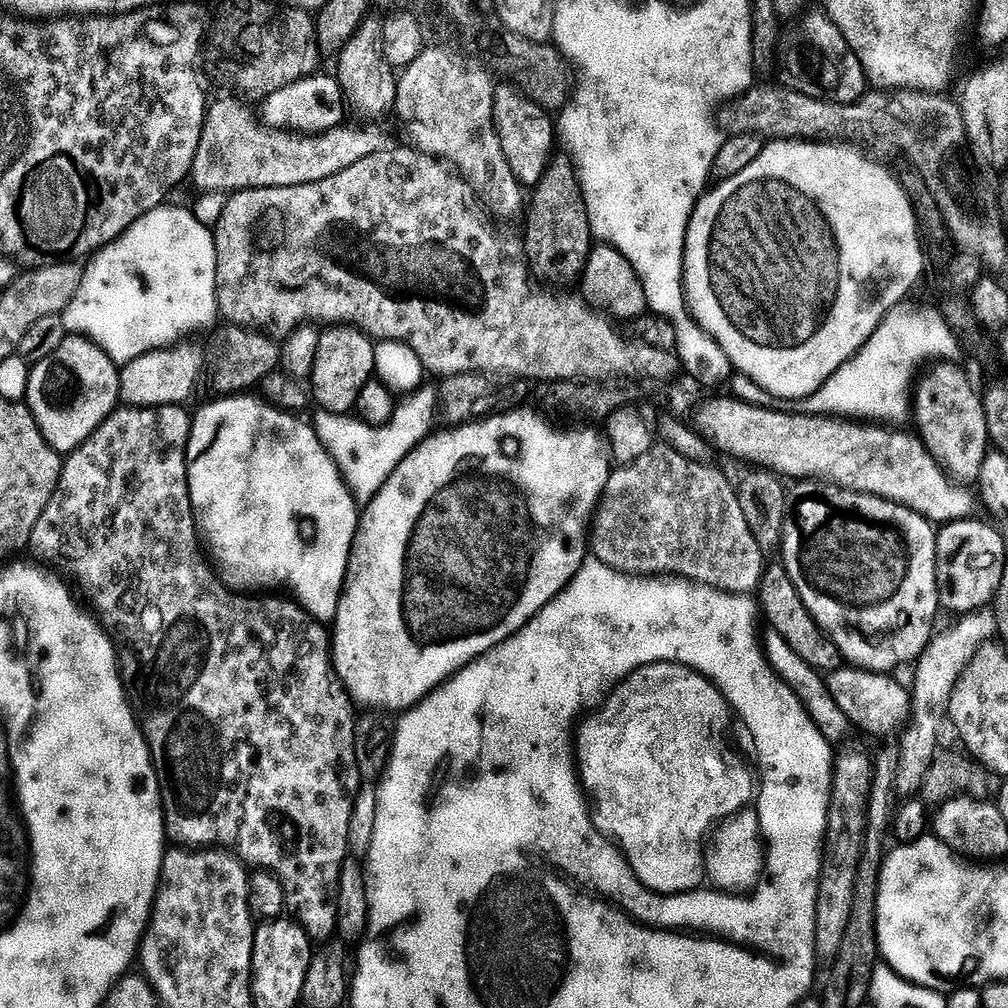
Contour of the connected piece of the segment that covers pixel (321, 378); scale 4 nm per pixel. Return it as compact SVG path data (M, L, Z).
M332 326L320 337L317 358L310 379L310 396L317 406L332 418L344 418L355 409L362 390L373 379L376 344L357 327Z

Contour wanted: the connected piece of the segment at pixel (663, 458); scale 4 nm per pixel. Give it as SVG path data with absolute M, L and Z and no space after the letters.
M653 446L648 452L642 454L632 463L625 463L611 473L608 485L600 496L595 513L590 521L590 552L595 559L601 560L606 566L610 566L615 572L624 572L627 576L684 576L696 584L705 584L711 588L717 588L723 592L739 592L752 594L759 589L760 581L764 579L766 557L760 552L754 536L750 532L746 518L740 511L740 503L737 493L727 492L724 482L716 472L706 472L702 468L695 468L684 457L679 456L677 449L672 446Z

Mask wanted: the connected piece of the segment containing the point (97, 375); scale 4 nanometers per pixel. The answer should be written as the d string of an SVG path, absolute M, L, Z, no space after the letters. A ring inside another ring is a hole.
M65 335L49 357L31 369L26 403L44 440L55 452L71 454L89 440L97 428L117 411L121 369L93 340Z

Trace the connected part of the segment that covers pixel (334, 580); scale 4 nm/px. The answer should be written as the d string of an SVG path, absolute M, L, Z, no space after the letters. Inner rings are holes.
M196 412L192 421L192 437L188 439L188 493L192 499L192 510L199 535L206 536L212 550L213 563L225 564L223 574L218 576L220 582L228 578L224 583L226 588L230 587L232 580L236 580L236 584L254 584L254 594L274 592L276 588L289 588L294 594L292 596L296 604L300 605L313 621L331 621L336 614L337 604L345 586L348 560L351 558L352 544L358 531L358 505L343 476L340 475L337 461L326 451L322 440L320 444L319 438L310 429L299 428L298 424L280 424L280 420L276 420L274 424L268 424L268 428L272 430L260 430L260 420L252 420L252 428L256 428L252 436L218 436L216 432L208 432L208 428L216 428L216 424L208 424L208 420L212 420L212 412L208 412L208 416Z

